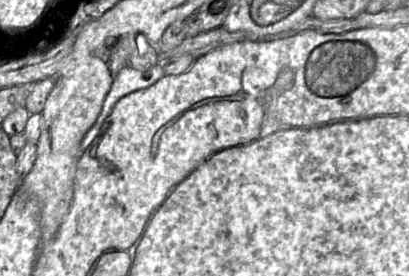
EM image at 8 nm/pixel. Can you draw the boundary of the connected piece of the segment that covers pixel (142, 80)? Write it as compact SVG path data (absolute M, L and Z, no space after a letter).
M161 62L146 71L139 71L130 66L124 66L120 69L105 97L97 120L81 141L82 154L96 138L105 119L111 114L118 100L132 92L150 87L163 76L165 74Z

